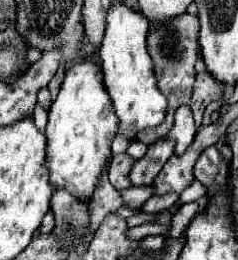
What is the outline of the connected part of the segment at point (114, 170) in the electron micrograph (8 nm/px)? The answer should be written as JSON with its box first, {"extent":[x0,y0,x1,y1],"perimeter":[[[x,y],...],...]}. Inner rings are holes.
{"extent":[109,154,135,190],"perimeter":[[[115,154],[111,164],[109,164],[109,182],[117,188],[117,190],[125,190],[129,188],[129,172],[133,168],[135,160],[129,154]]]}

